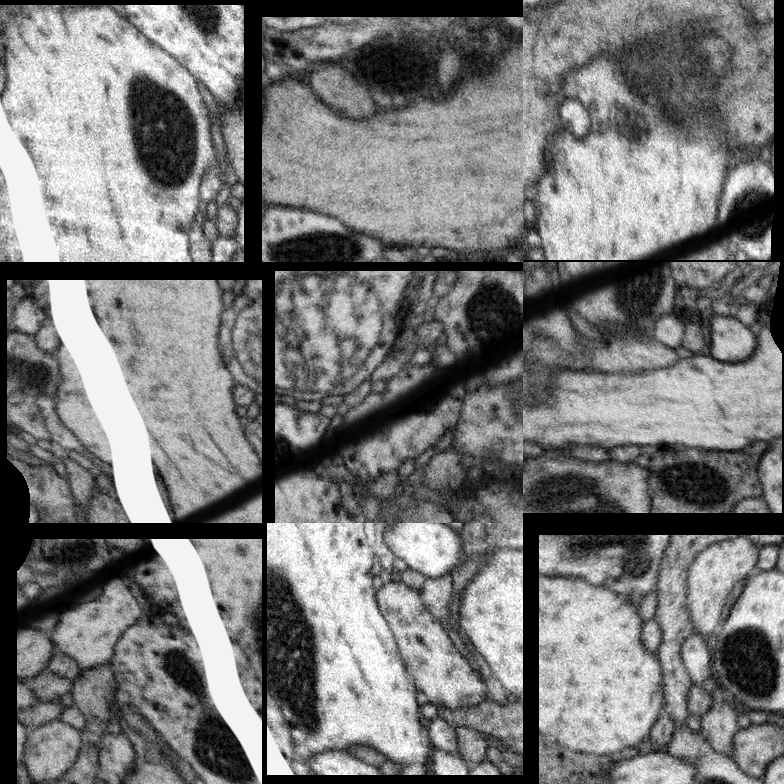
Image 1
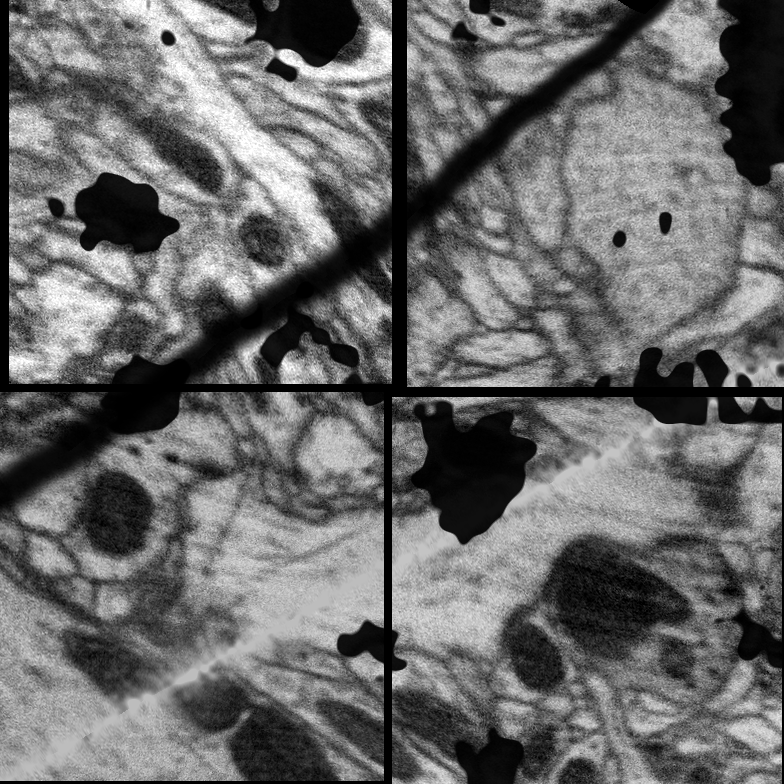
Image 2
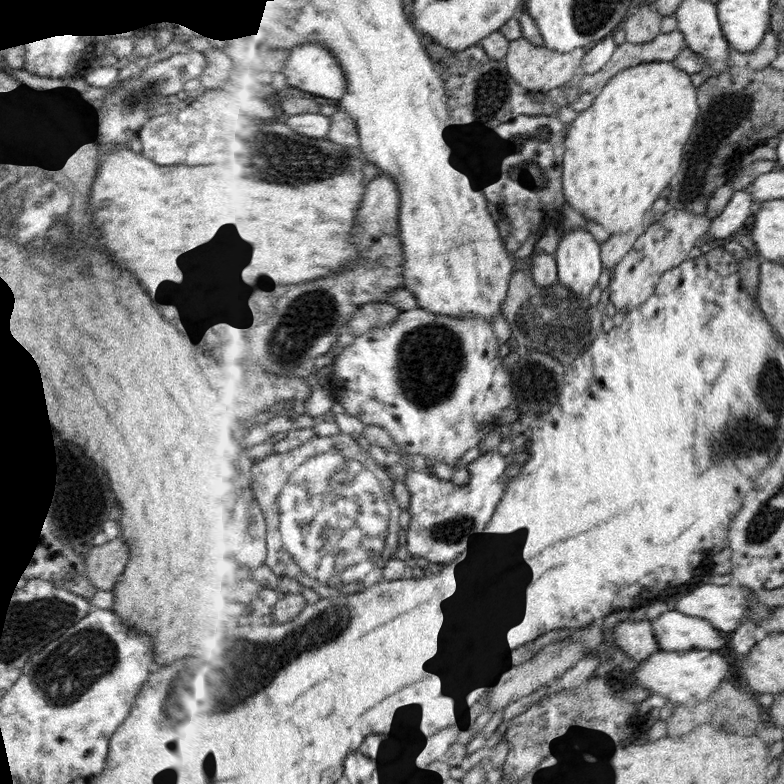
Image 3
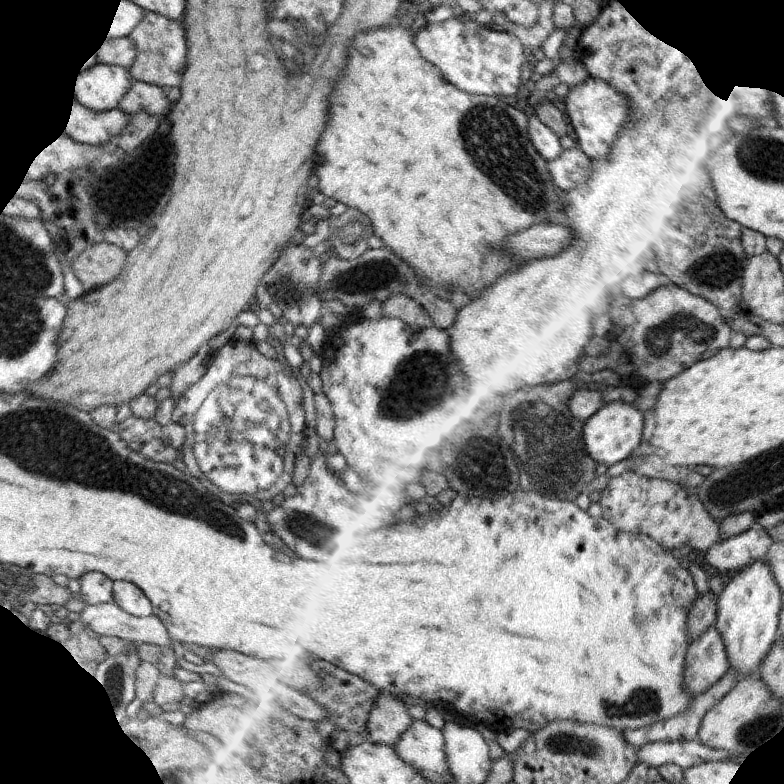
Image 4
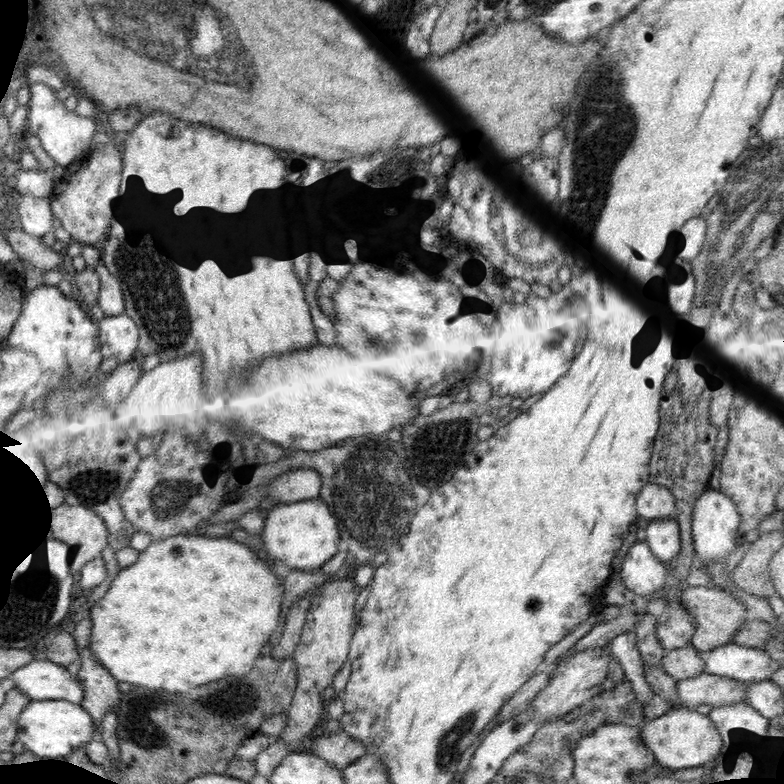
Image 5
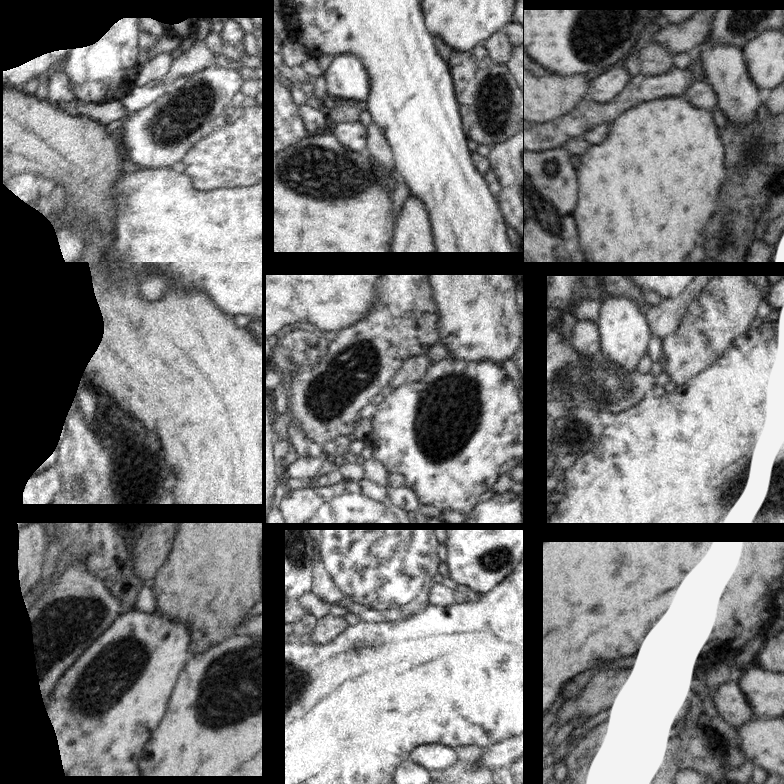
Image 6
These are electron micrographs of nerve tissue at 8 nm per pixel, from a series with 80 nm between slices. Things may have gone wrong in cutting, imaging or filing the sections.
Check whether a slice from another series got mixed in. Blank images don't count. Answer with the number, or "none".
2

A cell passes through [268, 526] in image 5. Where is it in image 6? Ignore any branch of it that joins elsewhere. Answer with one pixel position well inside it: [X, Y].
[624, 330]

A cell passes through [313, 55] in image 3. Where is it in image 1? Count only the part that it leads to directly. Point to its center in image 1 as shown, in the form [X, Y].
[731, 339]

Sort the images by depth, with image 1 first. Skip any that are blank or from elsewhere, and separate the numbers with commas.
1, 6, 3, 4, 5

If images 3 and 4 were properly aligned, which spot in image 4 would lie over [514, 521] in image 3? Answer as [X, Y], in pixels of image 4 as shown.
[383, 556]

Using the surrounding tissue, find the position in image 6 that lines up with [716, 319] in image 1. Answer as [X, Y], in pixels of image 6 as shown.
[328, 98]

